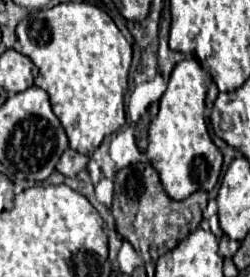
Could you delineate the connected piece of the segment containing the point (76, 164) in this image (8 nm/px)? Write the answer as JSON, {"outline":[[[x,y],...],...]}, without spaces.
{"outline":[[[67,149],[57,163],[57,171],[67,175],[67,177],[75,177],[79,171],[83,171],[87,167],[87,163],[89,163],[87,155],[81,155],[73,149]]]}

